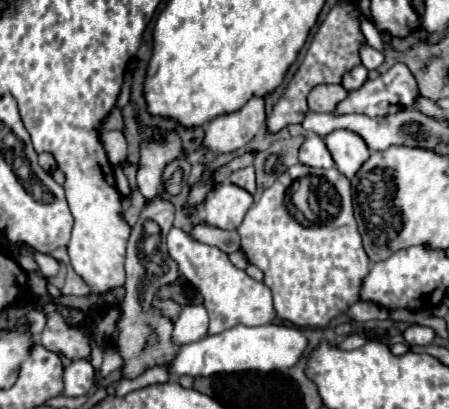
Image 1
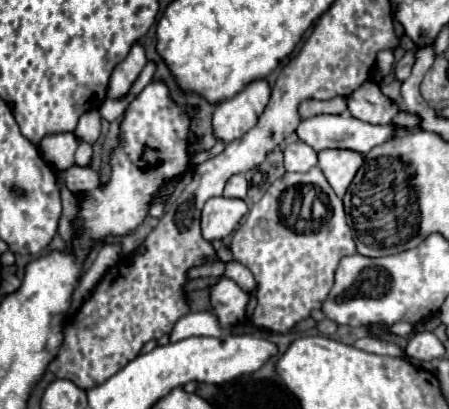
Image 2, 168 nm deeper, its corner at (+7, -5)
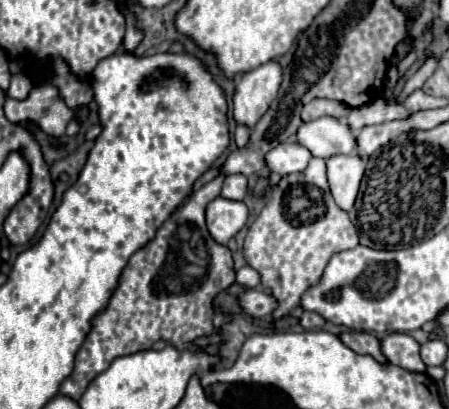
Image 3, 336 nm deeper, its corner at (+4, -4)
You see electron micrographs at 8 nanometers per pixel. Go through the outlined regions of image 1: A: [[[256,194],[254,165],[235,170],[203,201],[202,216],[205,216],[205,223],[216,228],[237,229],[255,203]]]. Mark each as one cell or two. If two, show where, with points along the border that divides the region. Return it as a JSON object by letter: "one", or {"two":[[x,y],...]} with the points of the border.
{"A":{"two":[[227,179],[249,191],[254,196]]}}

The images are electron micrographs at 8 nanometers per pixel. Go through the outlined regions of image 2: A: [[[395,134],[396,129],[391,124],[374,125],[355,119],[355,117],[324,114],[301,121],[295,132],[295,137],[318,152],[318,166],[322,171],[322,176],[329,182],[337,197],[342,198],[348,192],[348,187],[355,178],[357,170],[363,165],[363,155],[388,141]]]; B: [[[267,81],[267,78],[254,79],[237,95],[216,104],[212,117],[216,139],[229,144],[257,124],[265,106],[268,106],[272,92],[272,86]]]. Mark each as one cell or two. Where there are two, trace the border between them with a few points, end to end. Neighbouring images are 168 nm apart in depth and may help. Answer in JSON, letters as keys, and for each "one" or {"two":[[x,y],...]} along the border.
{"A":{"two":[[318,152],[325,148],[347,148],[362,155]]},"B":"one"}

